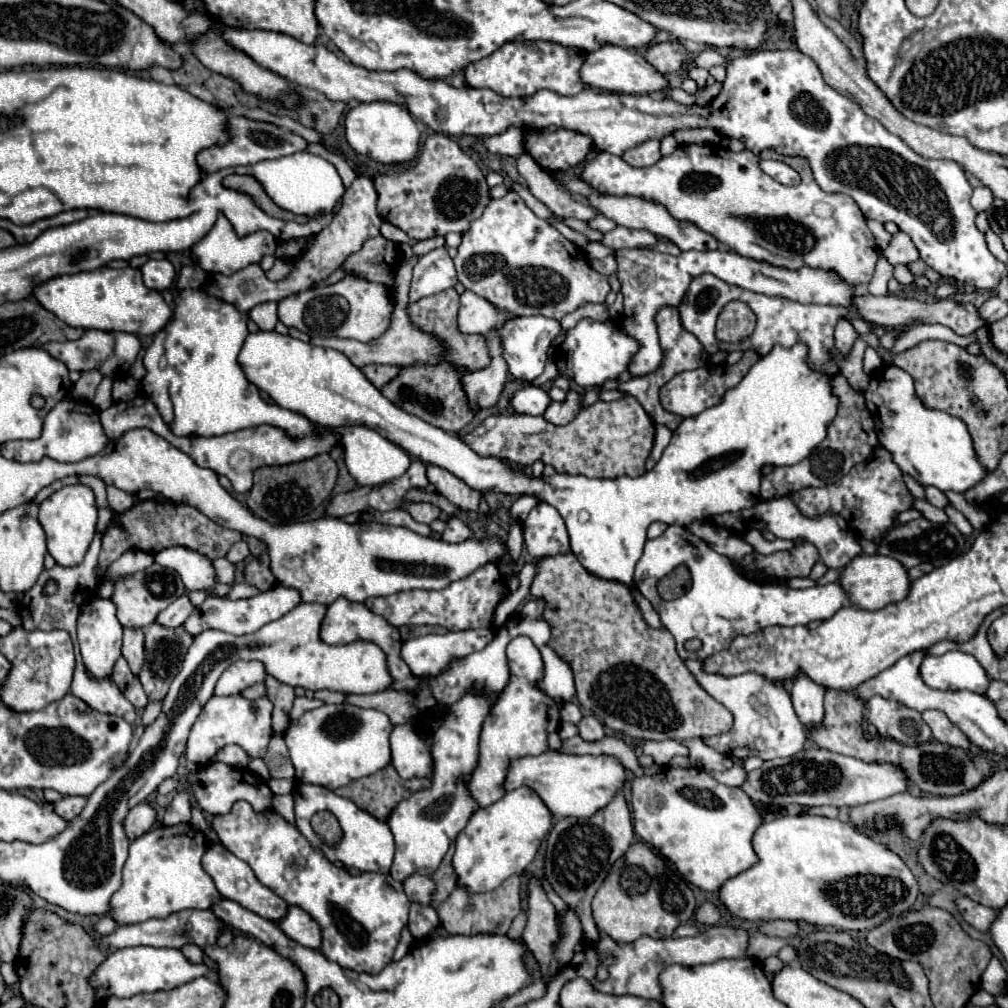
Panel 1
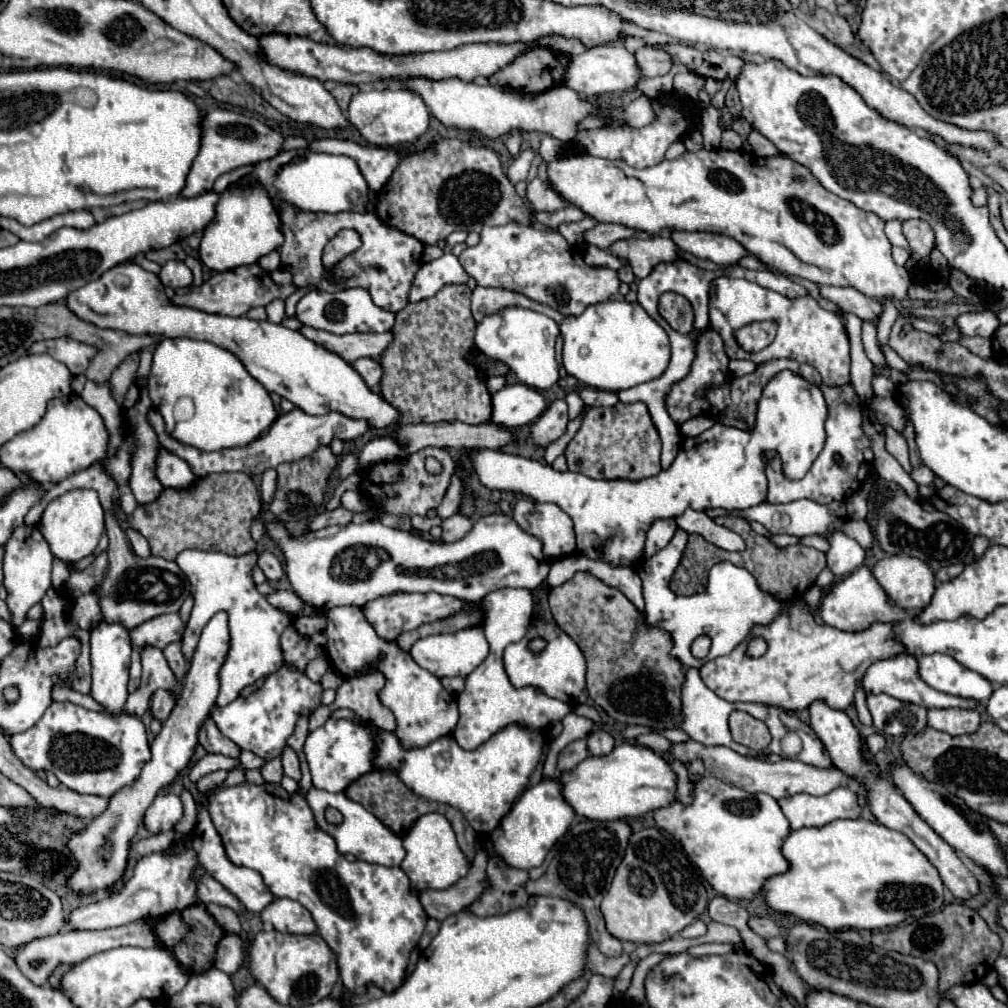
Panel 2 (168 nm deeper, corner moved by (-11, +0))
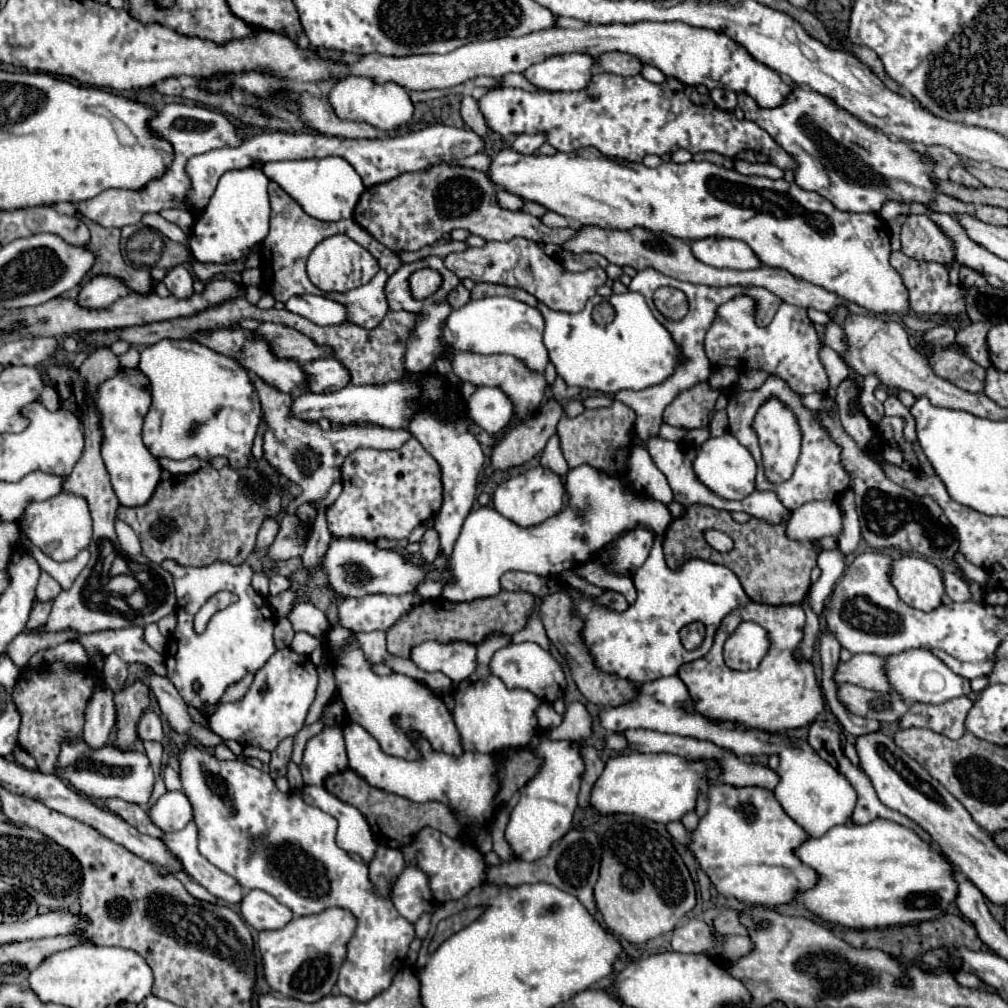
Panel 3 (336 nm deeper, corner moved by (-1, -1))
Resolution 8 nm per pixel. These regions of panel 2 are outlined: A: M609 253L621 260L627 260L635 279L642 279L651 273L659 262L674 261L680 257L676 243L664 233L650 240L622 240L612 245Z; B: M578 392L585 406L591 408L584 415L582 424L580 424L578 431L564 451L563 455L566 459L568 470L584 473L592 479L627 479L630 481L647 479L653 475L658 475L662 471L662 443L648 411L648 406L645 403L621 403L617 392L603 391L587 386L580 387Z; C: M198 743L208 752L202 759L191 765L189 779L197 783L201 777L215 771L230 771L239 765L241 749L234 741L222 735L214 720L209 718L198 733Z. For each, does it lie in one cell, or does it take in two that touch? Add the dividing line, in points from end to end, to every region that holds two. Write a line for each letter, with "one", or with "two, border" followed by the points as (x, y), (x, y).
A: one
B: two, border (619, 402), (611, 406), (599, 405), (591, 407)
C: two, border (208, 753), (214, 752), (238, 759)

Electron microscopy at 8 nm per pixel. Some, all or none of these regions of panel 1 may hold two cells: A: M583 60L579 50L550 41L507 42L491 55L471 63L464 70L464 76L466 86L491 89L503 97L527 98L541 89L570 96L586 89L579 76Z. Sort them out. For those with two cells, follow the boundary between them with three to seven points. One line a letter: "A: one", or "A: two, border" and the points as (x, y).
A: one

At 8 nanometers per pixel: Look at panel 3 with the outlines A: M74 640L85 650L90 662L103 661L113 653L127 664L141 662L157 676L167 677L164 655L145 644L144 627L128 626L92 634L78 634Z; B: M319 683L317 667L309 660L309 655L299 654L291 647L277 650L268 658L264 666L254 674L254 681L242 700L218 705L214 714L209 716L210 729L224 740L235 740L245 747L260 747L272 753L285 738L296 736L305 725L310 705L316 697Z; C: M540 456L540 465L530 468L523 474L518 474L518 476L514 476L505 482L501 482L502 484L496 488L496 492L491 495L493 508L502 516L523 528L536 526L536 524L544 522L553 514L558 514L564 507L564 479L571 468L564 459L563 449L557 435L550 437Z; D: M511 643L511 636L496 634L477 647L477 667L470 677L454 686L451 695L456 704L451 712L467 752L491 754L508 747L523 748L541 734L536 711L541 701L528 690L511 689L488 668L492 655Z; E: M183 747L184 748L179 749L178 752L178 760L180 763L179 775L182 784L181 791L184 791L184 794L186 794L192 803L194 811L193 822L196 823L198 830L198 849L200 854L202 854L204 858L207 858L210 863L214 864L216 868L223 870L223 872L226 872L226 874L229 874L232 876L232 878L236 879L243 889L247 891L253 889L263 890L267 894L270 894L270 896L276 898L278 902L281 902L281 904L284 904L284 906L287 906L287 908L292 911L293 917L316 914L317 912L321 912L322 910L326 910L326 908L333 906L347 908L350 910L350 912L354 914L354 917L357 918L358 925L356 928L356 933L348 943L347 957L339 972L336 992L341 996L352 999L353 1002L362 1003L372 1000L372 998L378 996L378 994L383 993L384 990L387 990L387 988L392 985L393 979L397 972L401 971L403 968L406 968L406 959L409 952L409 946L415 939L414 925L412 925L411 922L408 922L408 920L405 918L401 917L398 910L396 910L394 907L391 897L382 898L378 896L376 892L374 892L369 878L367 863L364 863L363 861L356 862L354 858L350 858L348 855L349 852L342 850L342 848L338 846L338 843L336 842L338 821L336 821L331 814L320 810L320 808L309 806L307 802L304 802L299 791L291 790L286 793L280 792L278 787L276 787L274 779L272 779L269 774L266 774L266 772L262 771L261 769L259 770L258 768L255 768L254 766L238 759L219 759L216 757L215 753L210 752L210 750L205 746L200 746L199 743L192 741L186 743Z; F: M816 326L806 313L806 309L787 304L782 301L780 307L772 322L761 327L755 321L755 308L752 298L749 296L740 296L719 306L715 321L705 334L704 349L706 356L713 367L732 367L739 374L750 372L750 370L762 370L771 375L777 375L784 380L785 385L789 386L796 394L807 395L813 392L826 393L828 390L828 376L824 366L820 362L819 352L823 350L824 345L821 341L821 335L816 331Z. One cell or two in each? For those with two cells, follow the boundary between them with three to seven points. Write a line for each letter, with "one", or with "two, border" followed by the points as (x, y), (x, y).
A: one
B: one
C: two, border (540, 465), (549, 467), (563, 480)
D: one
E: one
F: one

